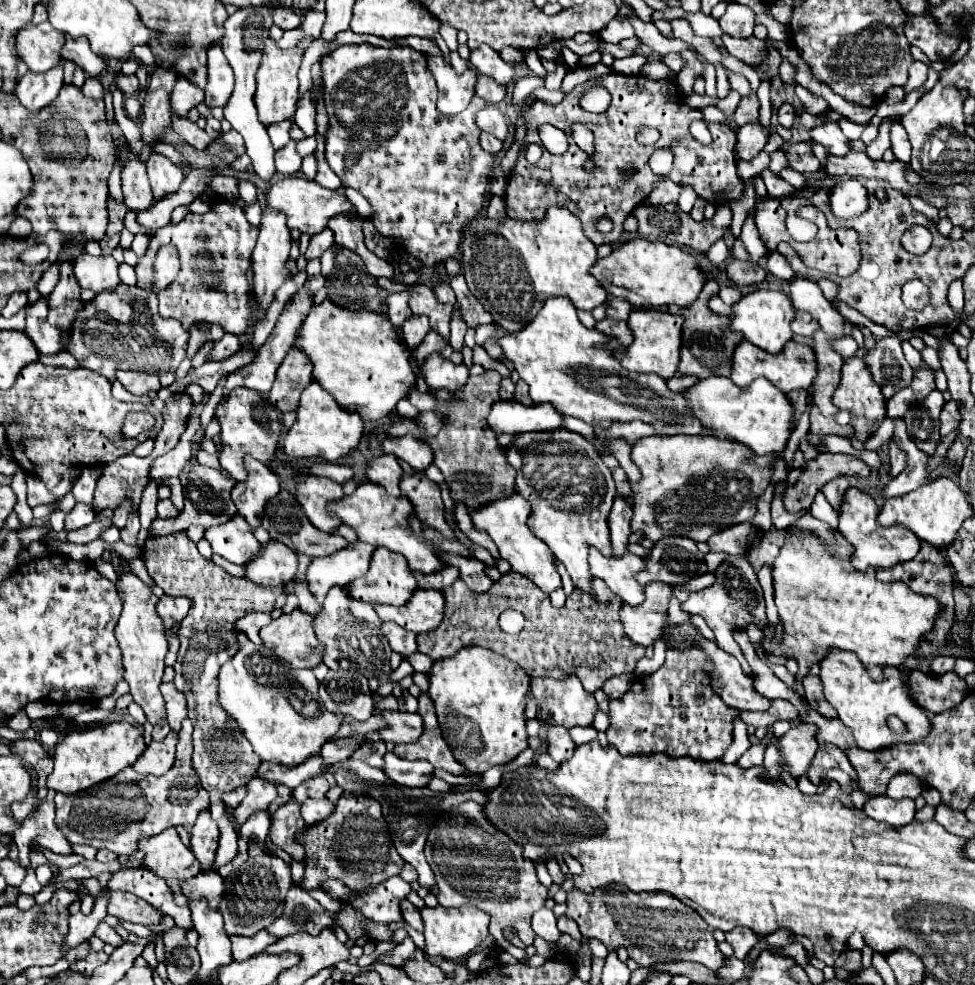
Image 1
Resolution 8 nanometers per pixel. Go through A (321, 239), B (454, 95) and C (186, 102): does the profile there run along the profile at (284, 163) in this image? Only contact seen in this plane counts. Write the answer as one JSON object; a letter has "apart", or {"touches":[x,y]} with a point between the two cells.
{"A":"apart","B":"apart","C":"apart"}

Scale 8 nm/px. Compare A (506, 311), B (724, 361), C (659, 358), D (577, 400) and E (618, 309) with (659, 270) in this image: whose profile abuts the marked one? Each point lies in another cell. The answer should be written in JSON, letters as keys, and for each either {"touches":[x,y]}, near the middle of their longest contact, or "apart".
{"A":{"touches":[596,279]},"B":{"touches":[693,302]},"C":{"touches":[651,307]},"D":"apart","E":{"touches":[621,298]}}

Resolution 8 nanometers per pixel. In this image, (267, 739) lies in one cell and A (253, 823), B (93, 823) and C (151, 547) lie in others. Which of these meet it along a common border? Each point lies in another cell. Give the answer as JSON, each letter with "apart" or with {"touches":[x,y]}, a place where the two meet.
{"A":"apart","B":"apart","C":{"touches":[223,664]}}

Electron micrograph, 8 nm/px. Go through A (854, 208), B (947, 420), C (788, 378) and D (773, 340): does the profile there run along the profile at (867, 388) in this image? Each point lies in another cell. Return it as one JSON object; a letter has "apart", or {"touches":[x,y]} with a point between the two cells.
{"A":"apart","B":"apart","C":"apart","D":"apart"}

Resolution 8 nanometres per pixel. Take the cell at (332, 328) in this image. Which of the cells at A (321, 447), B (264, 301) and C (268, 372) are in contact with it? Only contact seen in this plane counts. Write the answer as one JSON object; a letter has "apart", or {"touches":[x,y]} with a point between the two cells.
{"A":{"touches":[336,401]},"B":"apart","C":{"touches":[300,325]}}

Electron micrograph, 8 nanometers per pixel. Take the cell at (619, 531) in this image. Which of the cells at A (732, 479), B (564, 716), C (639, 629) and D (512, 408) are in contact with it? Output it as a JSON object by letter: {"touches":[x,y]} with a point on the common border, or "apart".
{"A":{"touches":[632,515]},"B":"apart","C":"apart","D":"apart"}

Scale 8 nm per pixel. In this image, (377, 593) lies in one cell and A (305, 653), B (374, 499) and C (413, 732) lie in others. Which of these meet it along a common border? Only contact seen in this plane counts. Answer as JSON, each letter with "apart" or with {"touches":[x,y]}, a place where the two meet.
{"A":"apart","B":{"touches":[399,553]},"C":"apart"}

